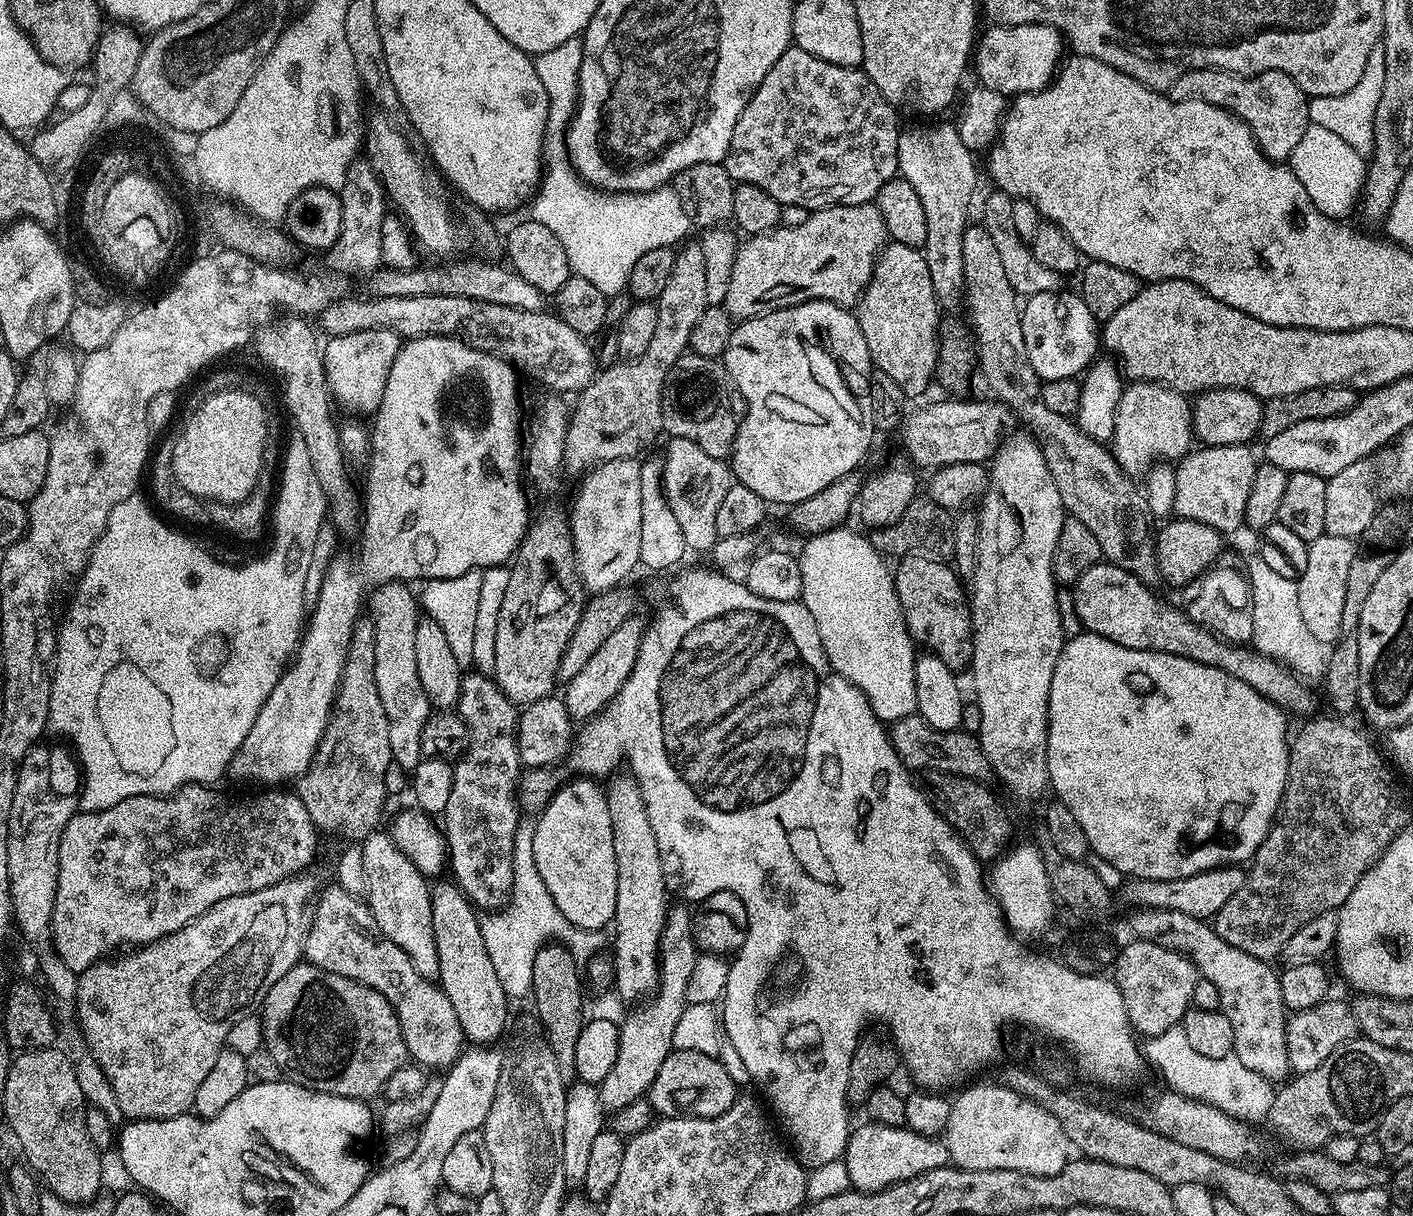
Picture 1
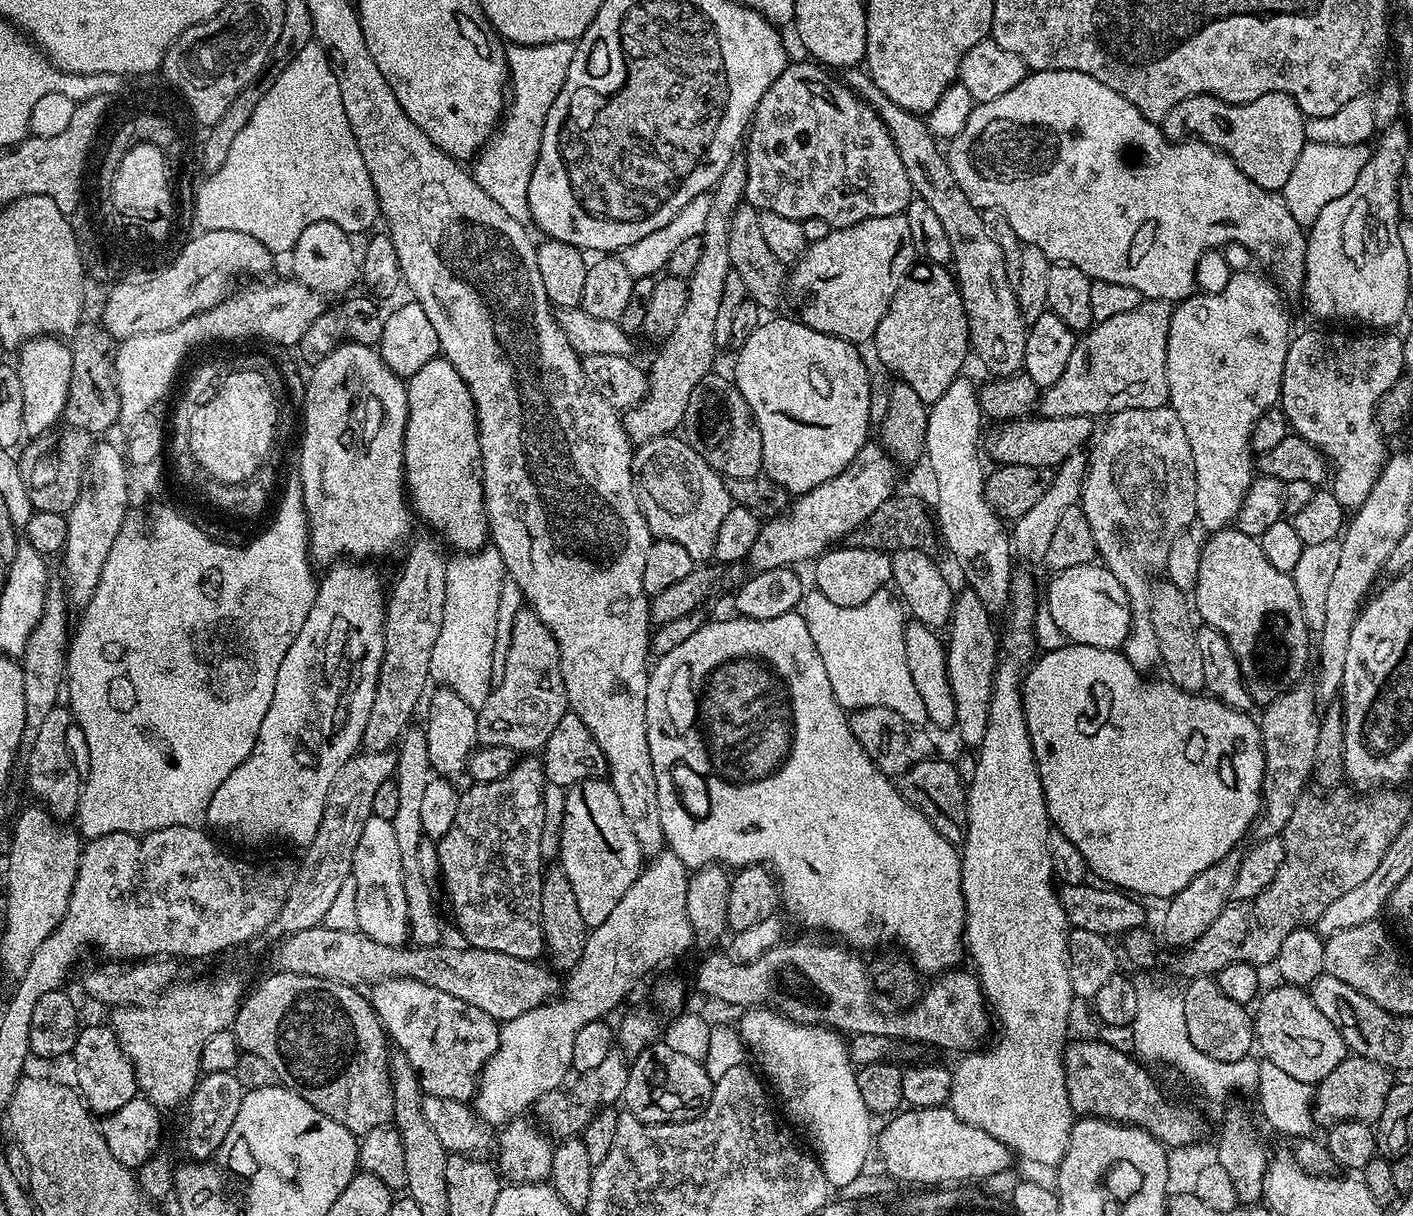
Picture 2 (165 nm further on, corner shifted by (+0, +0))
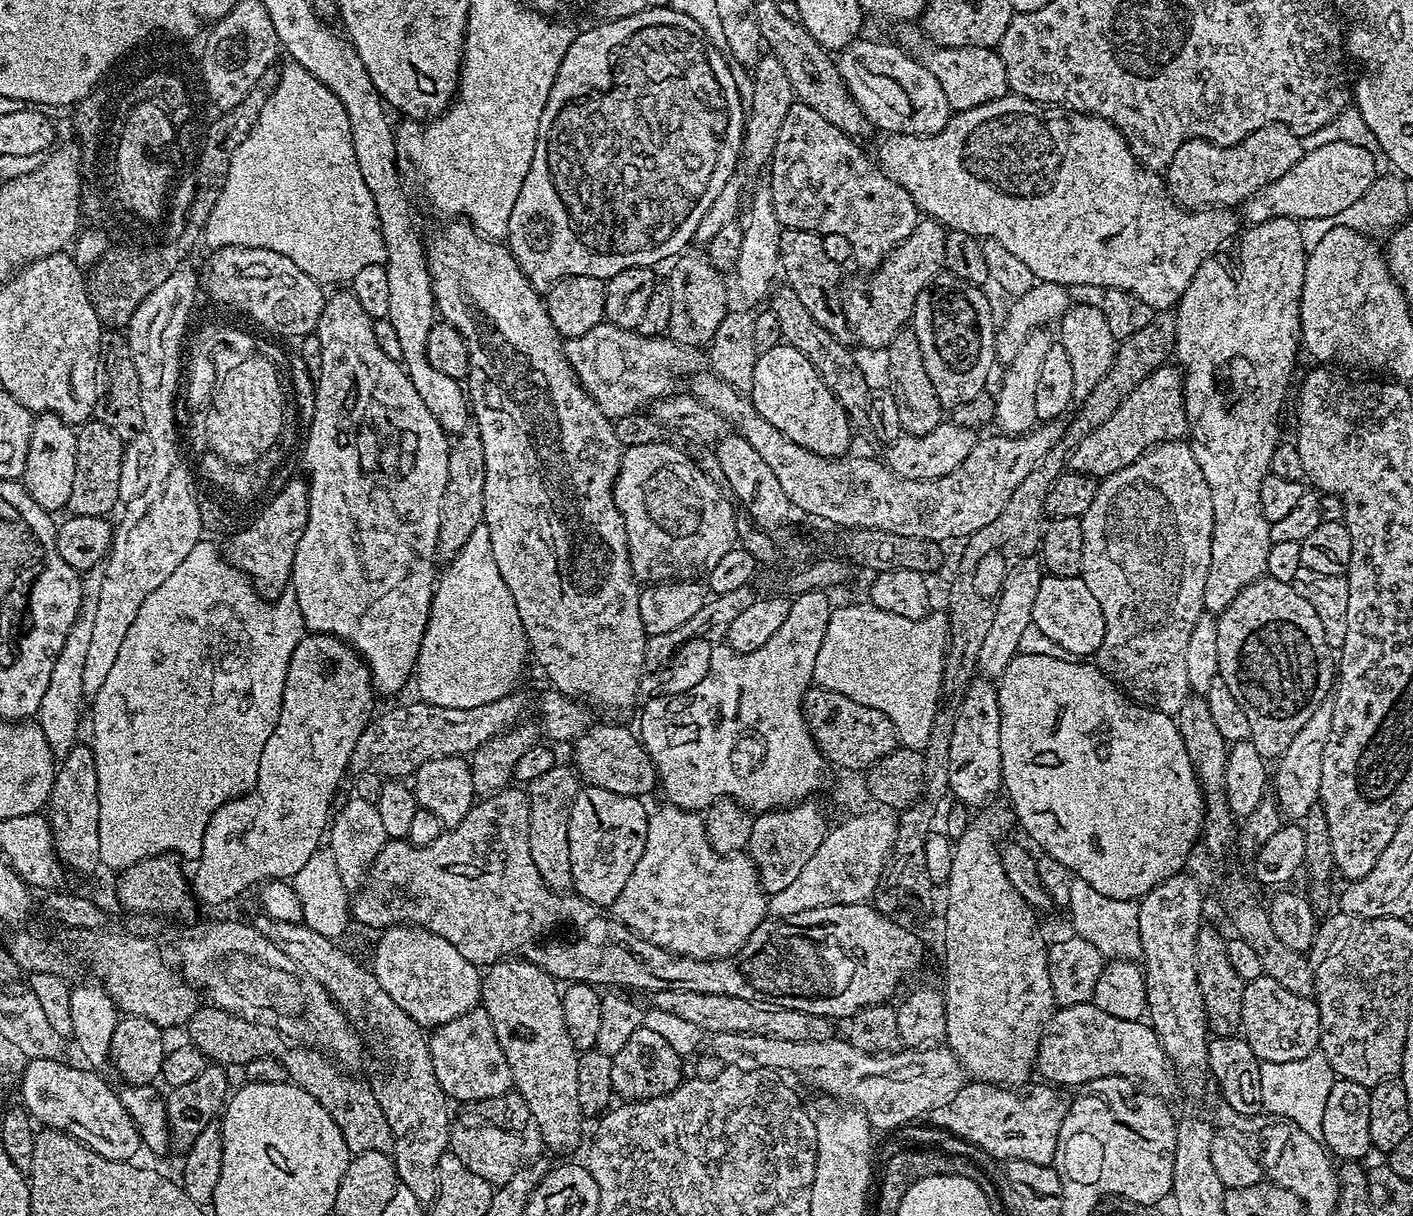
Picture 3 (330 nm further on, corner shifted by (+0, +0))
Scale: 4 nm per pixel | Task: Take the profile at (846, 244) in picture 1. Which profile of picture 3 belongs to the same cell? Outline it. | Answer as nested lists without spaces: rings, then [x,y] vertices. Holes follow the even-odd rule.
[[[931,218],[917,219],[911,233],[904,236],[875,265],[876,273],[868,280],[868,300],[852,292],[843,297],[842,308],[847,327],[868,348],[887,349],[893,333],[905,323],[918,294],[933,279],[932,271],[944,258],[945,225]]]

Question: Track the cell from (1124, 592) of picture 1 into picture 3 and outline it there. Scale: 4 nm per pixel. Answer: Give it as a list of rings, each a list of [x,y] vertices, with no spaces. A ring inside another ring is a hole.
[[[1056,570],[1053,576],[1044,574],[1034,600],[1032,623],[1041,628],[1056,643],[1057,649],[1076,658],[1088,658],[1099,648],[1104,637],[1104,615],[1098,598],[1090,592],[1083,575],[1063,576]]]

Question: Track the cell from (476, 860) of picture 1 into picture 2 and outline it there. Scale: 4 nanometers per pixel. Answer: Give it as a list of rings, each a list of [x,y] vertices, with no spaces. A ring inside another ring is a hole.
[[[528,754],[525,758],[517,759],[513,768],[504,777],[496,781],[473,783],[472,788],[461,791],[457,799],[457,812],[454,814],[453,824],[449,832],[438,840],[438,858],[440,859],[439,879],[444,879],[444,892],[448,895],[448,904],[452,907],[452,916],[456,919],[456,928],[464,935],[465,945],[481,948],[482,950],[498,950],[498,954],[510,954],[514,958],[536,960],[544,948],[544,934],[540,930],[540,895],[542,894],[542,863],[540,864],[540,839],[544,829],[544,766],[535,755]]]

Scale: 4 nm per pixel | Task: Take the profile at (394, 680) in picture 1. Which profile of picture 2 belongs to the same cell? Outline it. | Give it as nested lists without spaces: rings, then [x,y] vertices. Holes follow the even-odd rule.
[[[408,726],[401,733],[395,745],[396,771],[394,779],[398,786],[398,810],[391,820],[398,841],[398,854],[402,861],[402,886],[406,892],[406,914],[408,915],[408,934],[411,943],[416,946],[436,946],[440,940],[440,916],[436,913],[436,904],[432,901],[430,882],[425,879],[418,863],[418,842],[425,839],[421,823],[421,801],[426,784],[434,773],[430,762],[430,750],[426,750],[424,728]]]

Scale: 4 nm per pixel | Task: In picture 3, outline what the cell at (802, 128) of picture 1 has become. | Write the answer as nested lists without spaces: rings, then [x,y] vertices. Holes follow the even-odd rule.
[[[794,102],[789,106],[789,112],[782,121],[782,126],[778,130],[777,142],[773,146],[773,152],[770,157],[770,163],[767,165],[768,176],[766,182],[770,186],[770,194],[772,195],[772,205],[776,211],[776,216],[780,220],[784,228],[810,228],[819,230],[821,233],[838,232],[851,236],[853,241],[859,242],[855,245],[854,252],[857,257],[861,256],[864,260],[872,260],[878,262],[883,259],[885,252],[899,239],[912,232],[918,219],[918,209],[916,203],[910,198],[910,194],[899,181],[888,175],[875,159],[872,160],[864,153],[864,148],[860,145],[859,139],[853,138],[847,132],[843,132],[838,126],[834,126],[822,118],[822,114],[818,114],[813,108],[809,108],[803,102]]]

